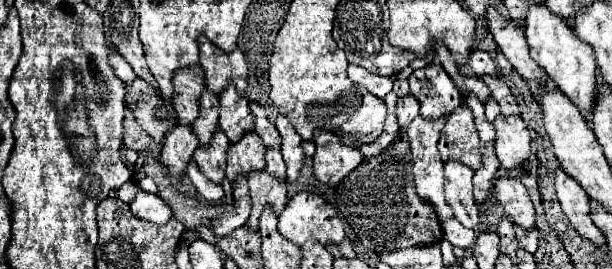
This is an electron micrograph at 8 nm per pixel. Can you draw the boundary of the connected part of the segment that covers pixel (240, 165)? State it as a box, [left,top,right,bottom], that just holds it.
[226,133,266,183]

